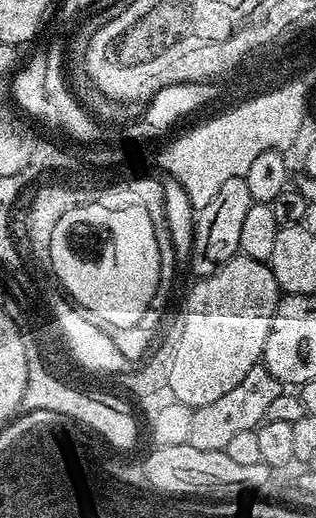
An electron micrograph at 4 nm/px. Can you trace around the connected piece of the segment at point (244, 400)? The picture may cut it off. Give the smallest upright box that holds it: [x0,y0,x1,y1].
[186,367,280,451]

